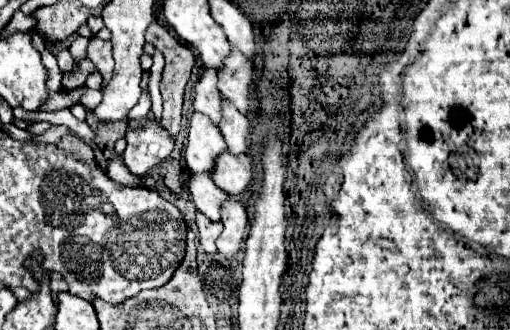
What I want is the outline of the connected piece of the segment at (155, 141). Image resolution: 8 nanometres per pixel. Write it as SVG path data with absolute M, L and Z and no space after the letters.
M130 120L126 130L126 150L122 154L124 164L132 174L146 176L150 170L166 160L174 150L174 142L166 130L156 122Z

